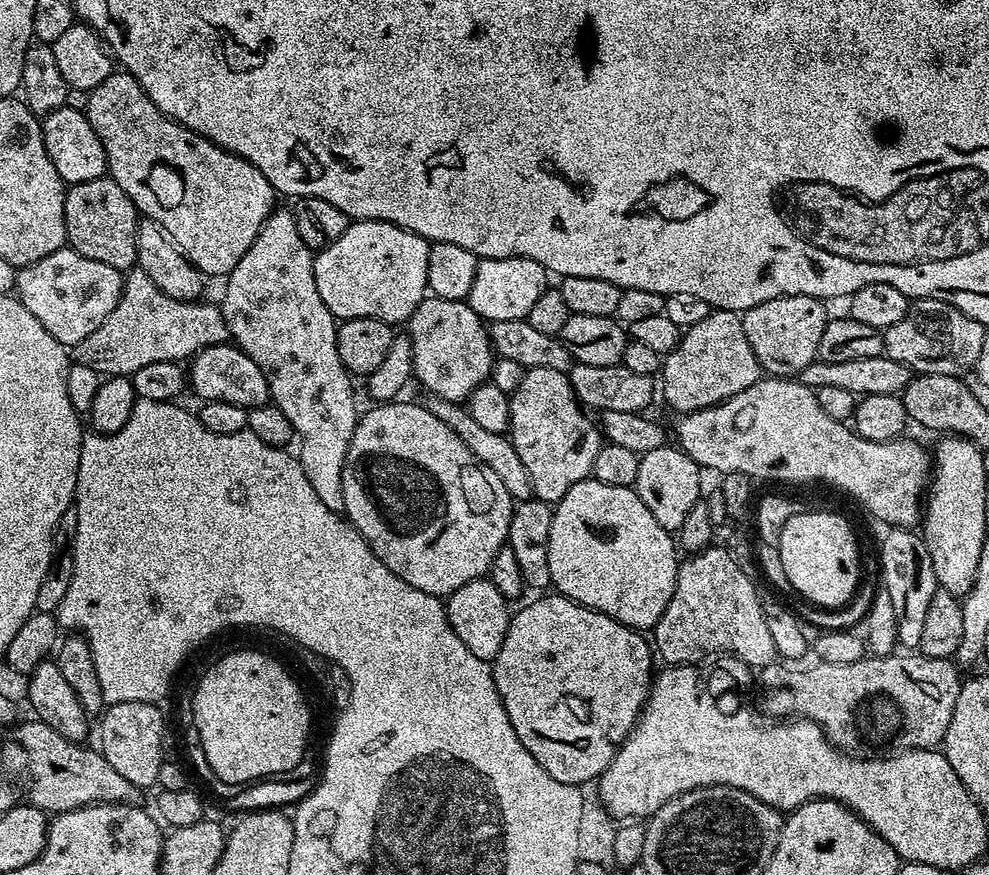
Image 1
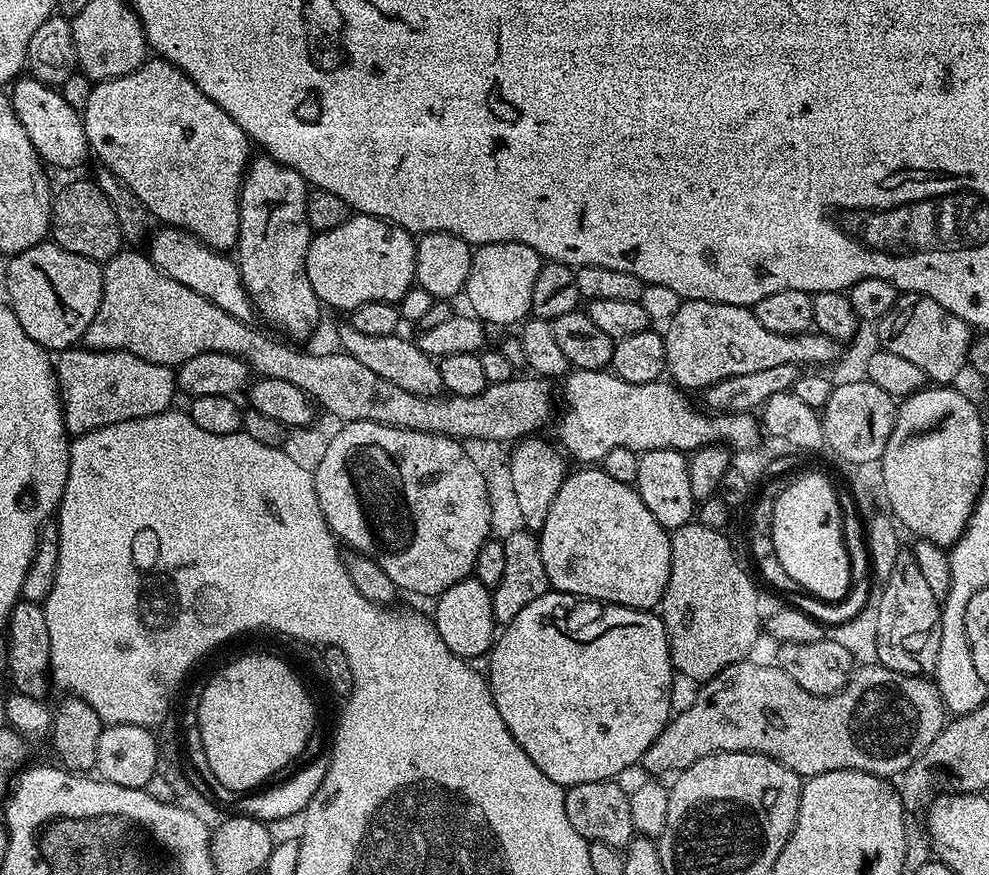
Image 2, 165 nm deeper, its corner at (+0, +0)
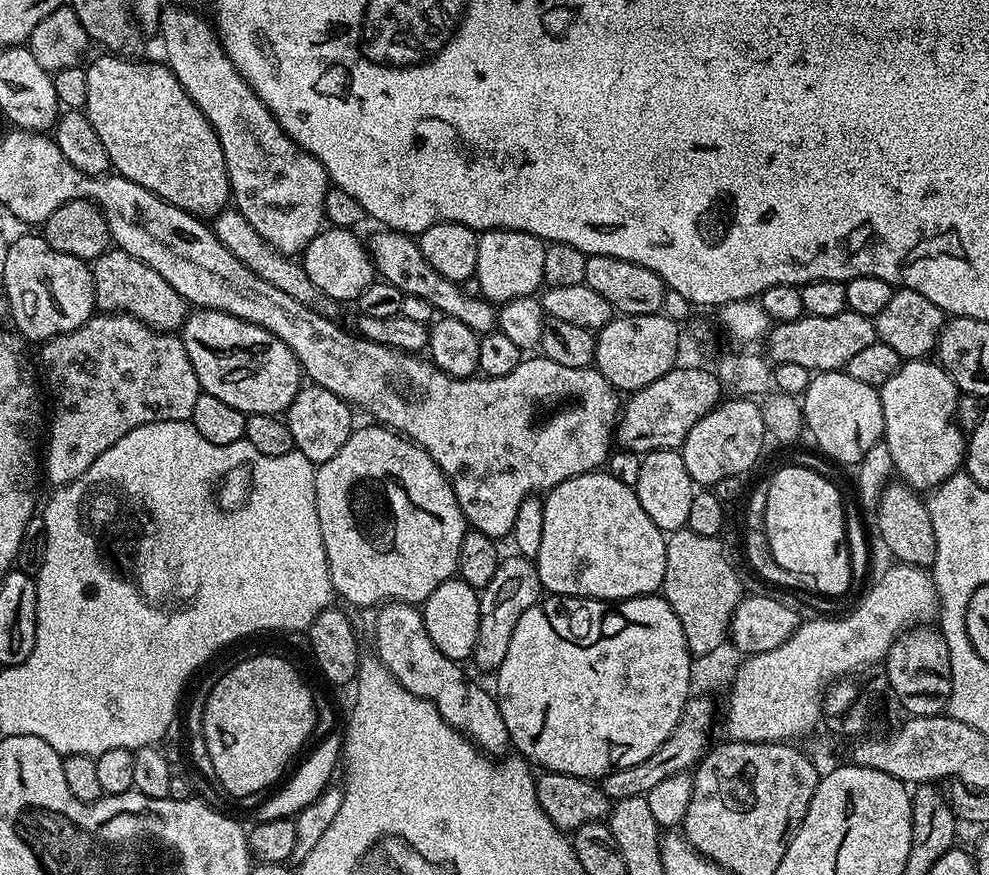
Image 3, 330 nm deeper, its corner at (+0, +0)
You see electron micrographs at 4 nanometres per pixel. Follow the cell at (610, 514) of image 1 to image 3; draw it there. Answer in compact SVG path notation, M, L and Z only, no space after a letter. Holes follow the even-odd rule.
M607 470L587 472L581 476L575 476L569 480L563 480L556 488L551 489L543 497L544 517L542 518L542 546L538 546L538 554L535 558L535 566L540 575L540 587L545 593L553 596L583 596L590 600L629 600L635 596L651 596L659 593L664 586L664 575L666 574L666 546L668 541L665 533L660 531L654 522L650 522L650 514L642 510L642 502L638 502L635 488L618 482Z

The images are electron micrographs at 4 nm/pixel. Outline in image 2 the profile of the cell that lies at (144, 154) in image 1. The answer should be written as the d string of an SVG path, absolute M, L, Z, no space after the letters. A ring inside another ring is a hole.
M149 58L142 66L138 66L138 70L122 74L122 78L110 78L93 83L90 102L82 115L89 149L101 160L99 163L103 167L110 169L119 180L126 182L126 186L130 186L130 190L134 190L134 194L138 194L138 198L146 206L149 217L156 219L157 216L161 225L189 232L191 236L198 237L201 244L215 248L218 252L227 253L235 249L236 239L240 236L240 188L244 185L244 173L248 171L250 163L250 141L242 126L238 126L238 122L234 122L234 118L230 118L230 114L226 114L222 106L206 98L206 94L202 94L202 90L198 90L198 86L194 86L192 79L180 68L175 68L169 60L163 58Z

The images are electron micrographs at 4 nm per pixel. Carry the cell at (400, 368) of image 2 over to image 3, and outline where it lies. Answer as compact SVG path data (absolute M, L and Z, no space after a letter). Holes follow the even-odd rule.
M235 206L225 207L224 211L219 212L211 221L210 227L215 232L218 242L222 242L222 246L226 246L226 250L230 250L230 254L234 254L234 258L238 258L238 262L242 262L250 270L254 270L254 274L258 274L258 278L266 278L266 282L270 282L270 286L278 286L278 290L290 294L290 298L298 298L298 302L302 302L302 306L306 306L318 314L330 317L337 315L337 301L322 294L318 290L318 286L314 286L314 282L310 282L303 263L291 256L283 256L277 248L270 246L270 242L266 242L266 238L262 238L262 234L258 234L258 230L254 230L254 226L250 226L250 222L246 222L246 218Z

